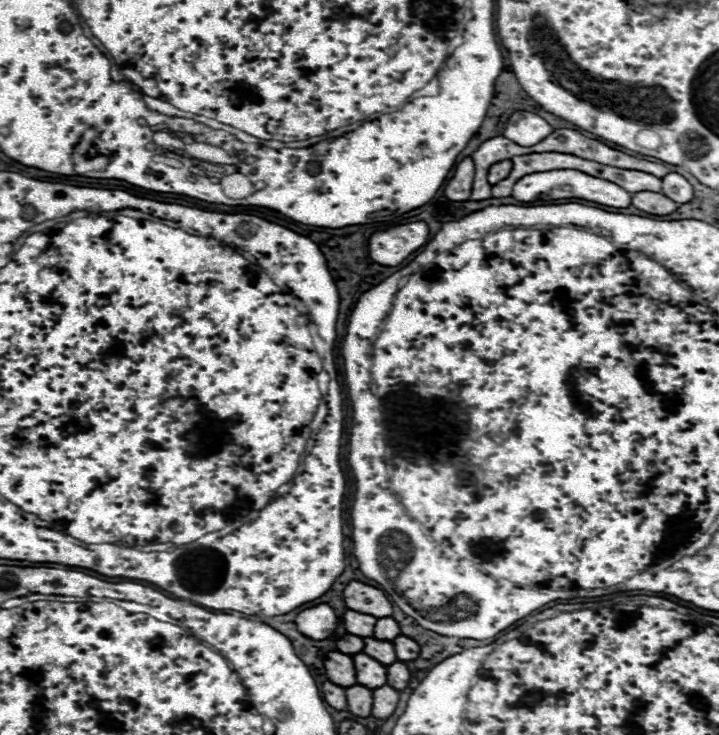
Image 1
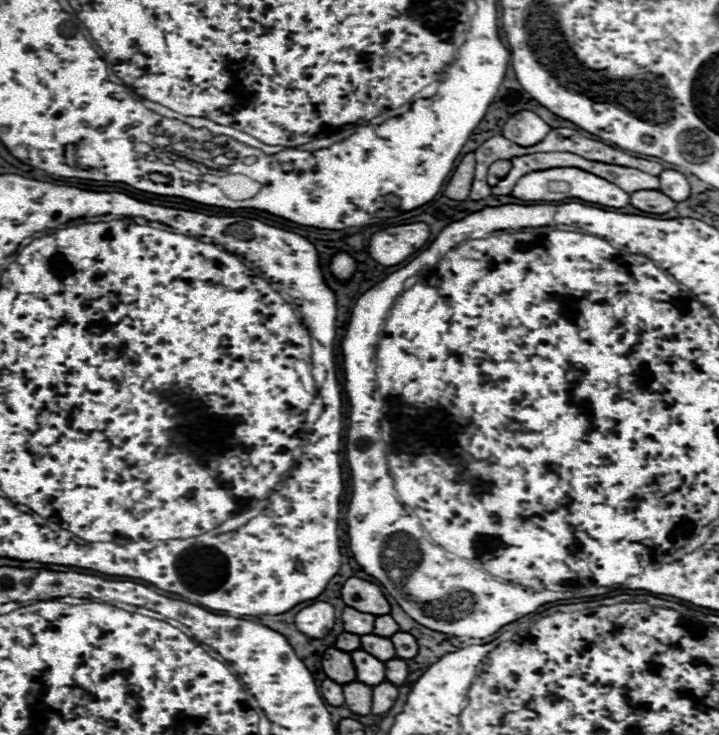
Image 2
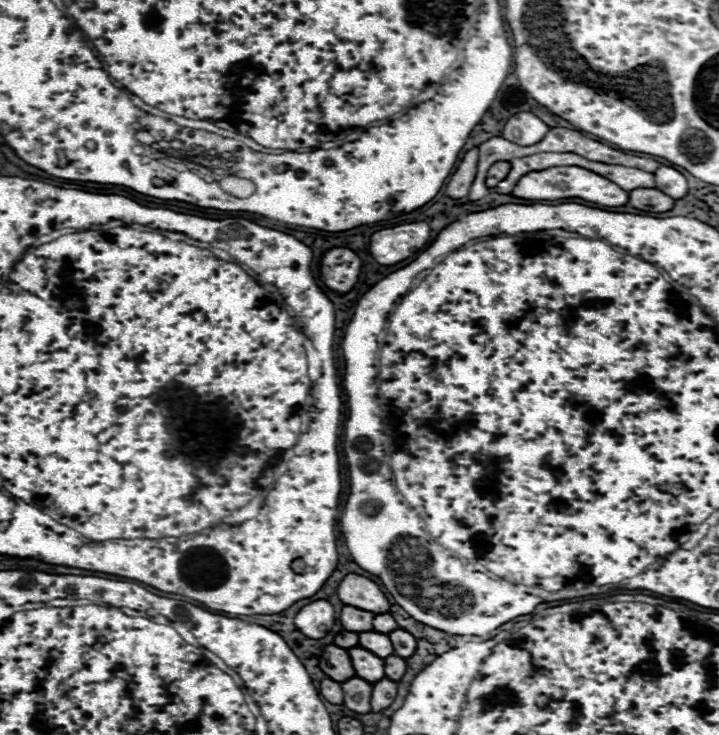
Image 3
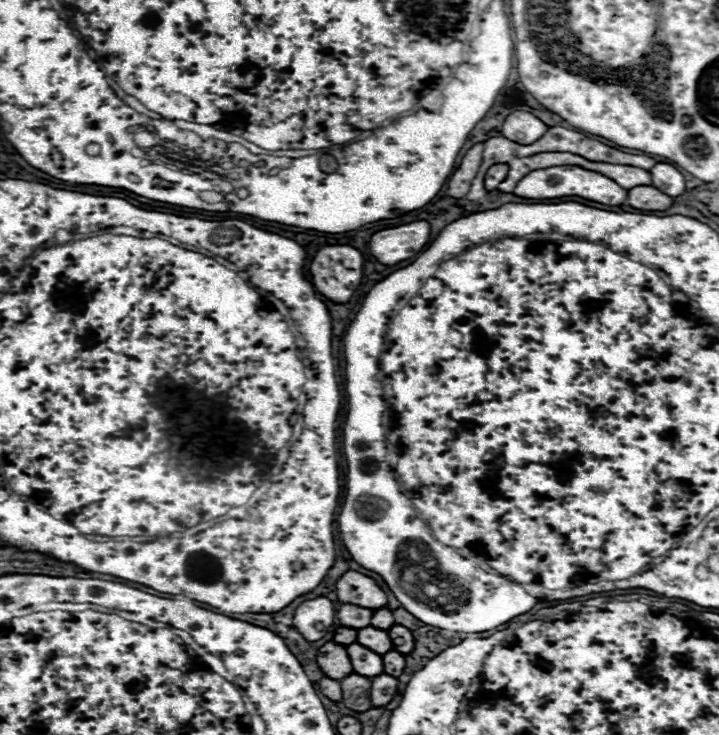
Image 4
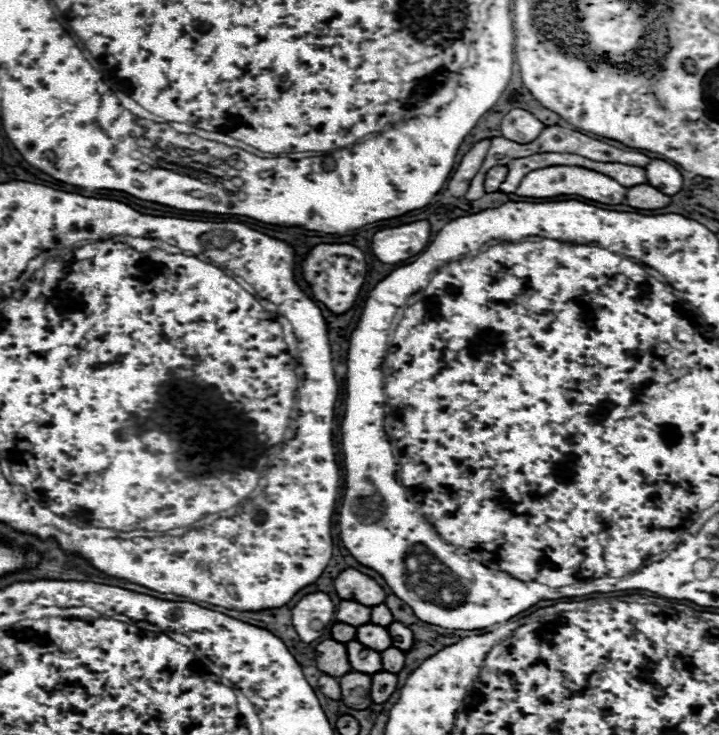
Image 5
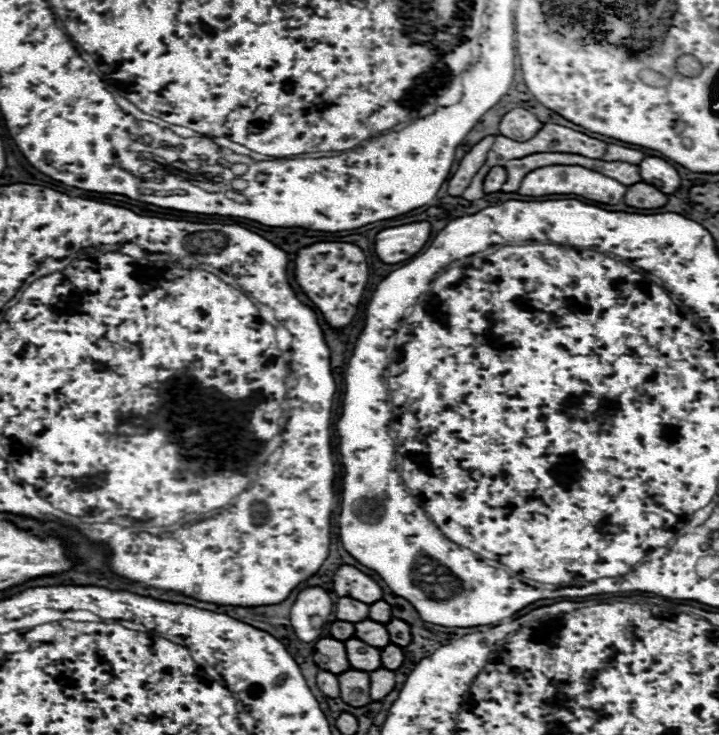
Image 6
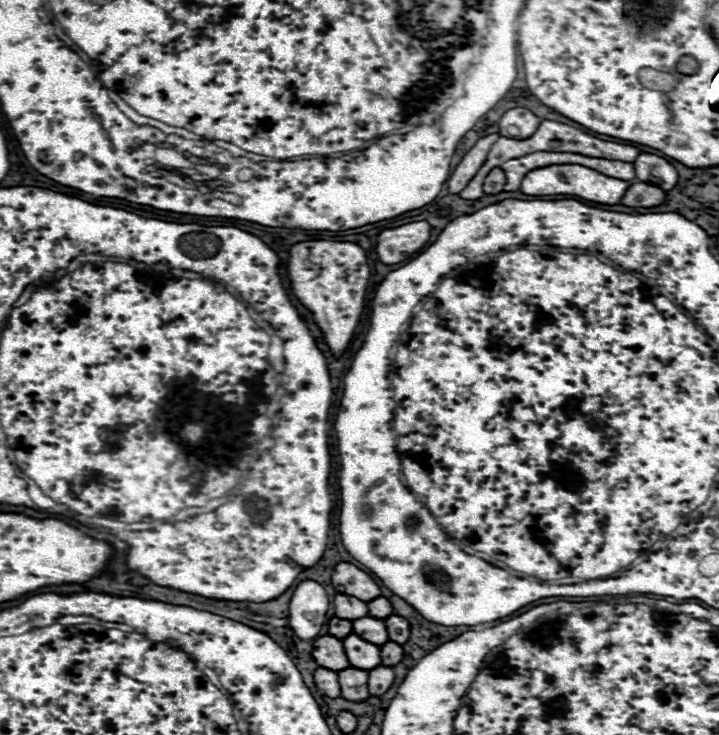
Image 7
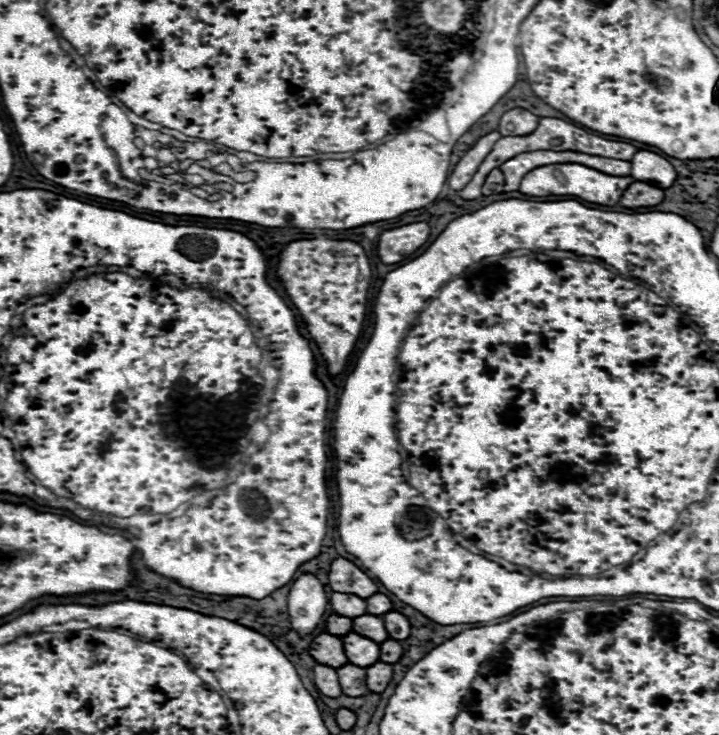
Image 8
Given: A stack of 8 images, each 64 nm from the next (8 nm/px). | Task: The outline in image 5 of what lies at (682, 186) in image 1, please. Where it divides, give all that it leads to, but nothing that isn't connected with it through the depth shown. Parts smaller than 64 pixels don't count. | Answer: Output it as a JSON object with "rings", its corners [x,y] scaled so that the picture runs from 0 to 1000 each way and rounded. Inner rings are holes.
{"rings":[[[907,218],[898,226],[898,237],[901,237],[901,248],[910,256],[918,256],[918,261],[924,261],[929,267],[937,267],[951,253],[951,242],[949,242],[946,231],[924,218]]]}

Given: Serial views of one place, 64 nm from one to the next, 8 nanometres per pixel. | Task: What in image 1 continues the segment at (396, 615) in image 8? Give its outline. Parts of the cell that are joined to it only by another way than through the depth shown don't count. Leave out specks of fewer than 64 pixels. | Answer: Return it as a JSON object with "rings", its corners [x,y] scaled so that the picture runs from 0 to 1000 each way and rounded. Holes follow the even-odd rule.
{"rings":[[[554,865],[548,873],[548,882],[551,882],[551,890],[554,890],[554,898],[579,898],[581,890],[584,890],[584,882],[576,871],[567,871],[565,865]]]}

